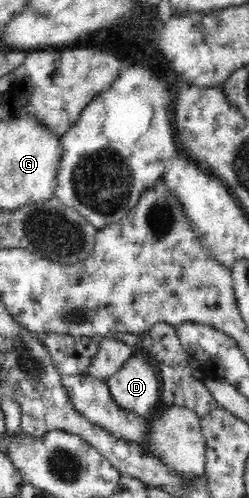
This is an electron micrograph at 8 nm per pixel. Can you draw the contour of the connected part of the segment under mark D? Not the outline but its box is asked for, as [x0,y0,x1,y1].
[105,354,161,416]

